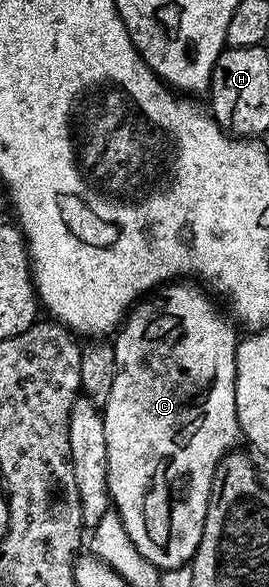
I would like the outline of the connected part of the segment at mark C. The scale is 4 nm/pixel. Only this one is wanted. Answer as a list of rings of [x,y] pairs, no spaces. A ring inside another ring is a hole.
[[[195,282],[164,284],[158,290],[140,299],[139,303],[127,313],[121,327],[113,336],[116,354],[116,377],[113,381],[113,390],[110,391],[108,404],[101,409],[103,421],[105,422],[109,494],[111,495],[114,511],[118,512],[121,522],[125,526],[125,534],[129,534],[129,542],[133,542],[133,546],[137,546],[137,554],[141,554],[141,558],[145,558],[160,570],[190,565],[197,546],[201,542],[201,534],[205,526],[205,514],[207,508],[211,505],[211,488],[216,484],[215,468],[219,464],[219,459],[226,452],[232,451],[238,445],[235,443],[241,440],[237,407],[234,402],[236,325],[226,315],[223,317],[219,313],[218,306],[210,298],[212,299]]]

